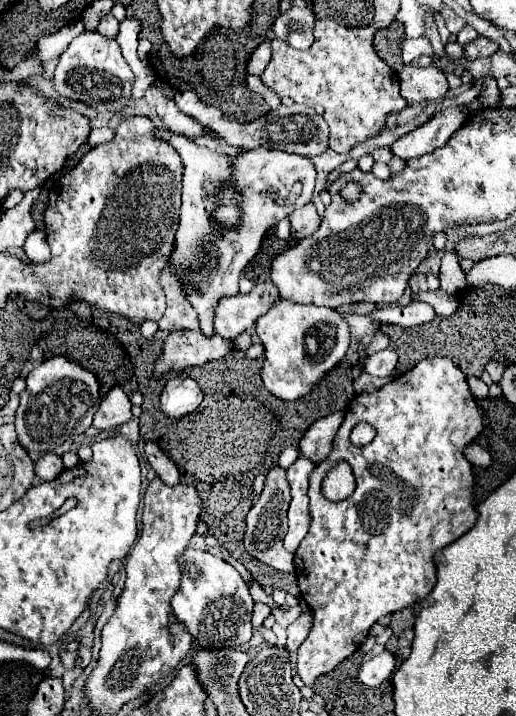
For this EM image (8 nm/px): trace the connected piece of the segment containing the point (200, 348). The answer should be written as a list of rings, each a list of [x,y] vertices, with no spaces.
[[[176,330],[164,340],[164,350],[154,364],[154,378],[160,380],[168,372],[184,372],[226,356],[232,348],[230,340],[220,336],[206,338],[200,330]]]

